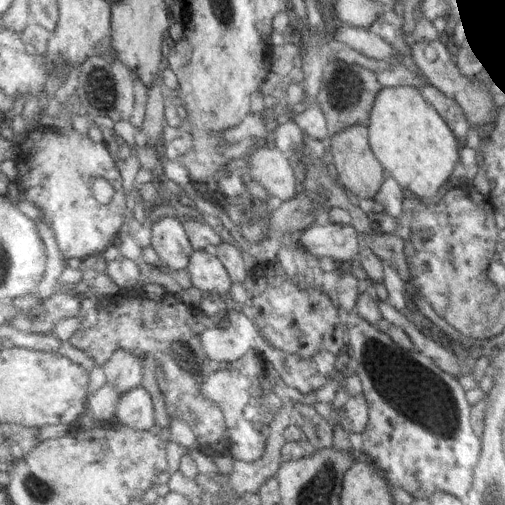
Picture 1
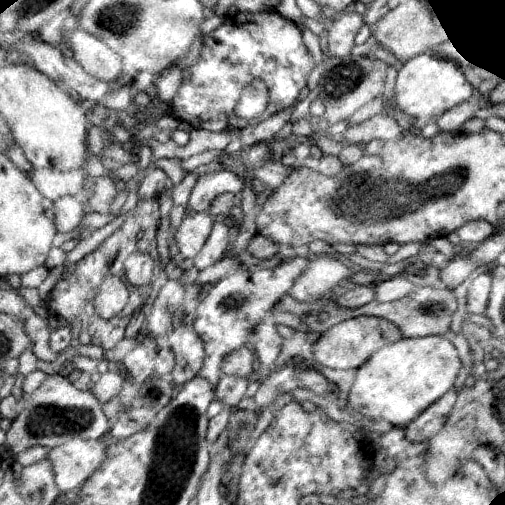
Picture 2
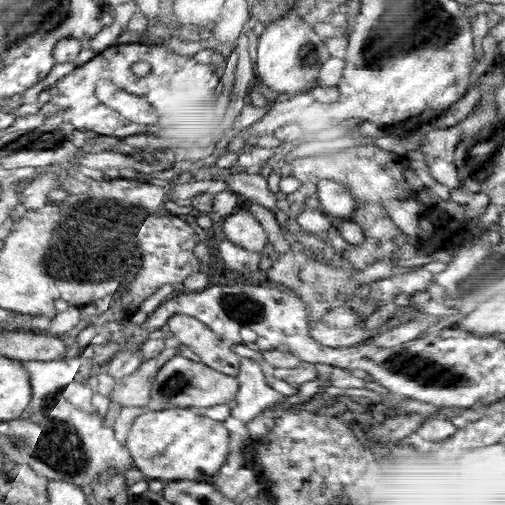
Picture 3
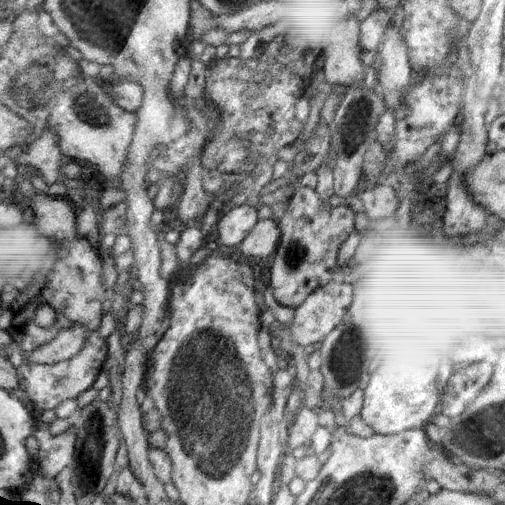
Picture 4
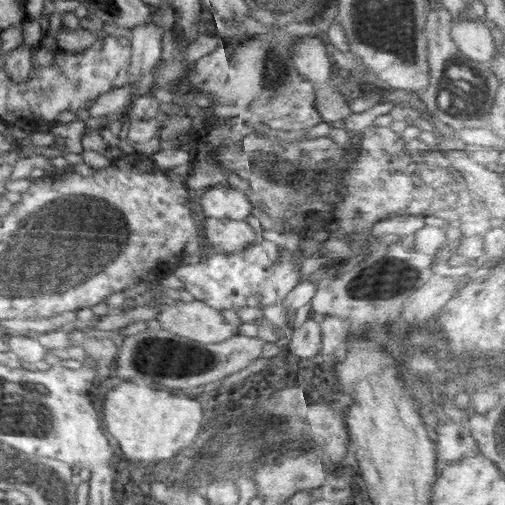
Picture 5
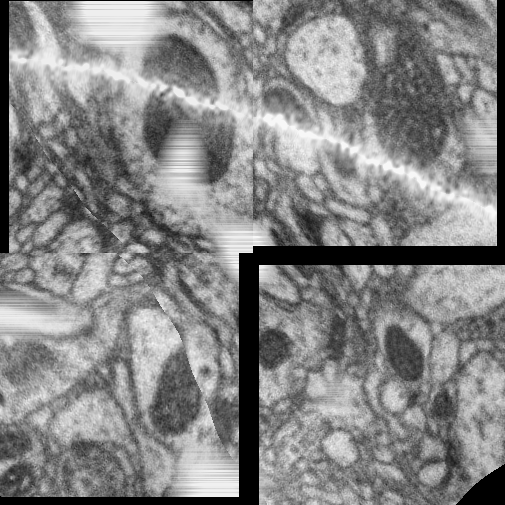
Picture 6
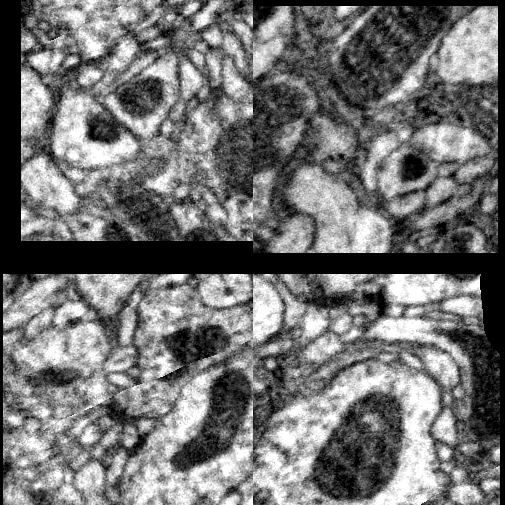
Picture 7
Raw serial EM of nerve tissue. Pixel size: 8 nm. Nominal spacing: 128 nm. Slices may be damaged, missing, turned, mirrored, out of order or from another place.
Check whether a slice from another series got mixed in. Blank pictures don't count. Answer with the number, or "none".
none

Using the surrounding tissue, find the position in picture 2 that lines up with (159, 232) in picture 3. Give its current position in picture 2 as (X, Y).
(276, 199)

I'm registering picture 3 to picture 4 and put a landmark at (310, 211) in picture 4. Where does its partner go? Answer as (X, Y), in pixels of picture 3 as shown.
(291, 317)

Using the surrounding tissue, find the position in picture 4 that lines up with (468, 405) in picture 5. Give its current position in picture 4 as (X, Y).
(493, 98)

